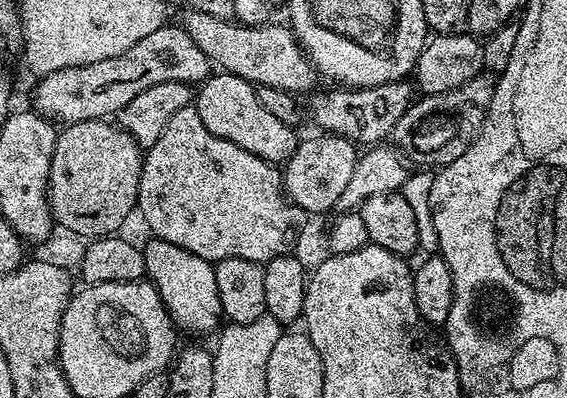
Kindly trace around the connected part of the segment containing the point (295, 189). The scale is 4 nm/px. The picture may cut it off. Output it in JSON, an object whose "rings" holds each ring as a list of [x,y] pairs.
{"rings":[[[314,134],[308,140],[300,139],[295,145],[293,154],[282,165],[283,191],[288,200],[295,204],[305,214],[311,212],[327,212],[338,205],[339,198],[345,186],[349,186],[349,178],[353,178],[353,170],[357,159],[357,146],[344,136],[330,134]]]}

